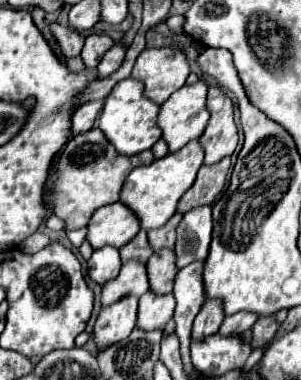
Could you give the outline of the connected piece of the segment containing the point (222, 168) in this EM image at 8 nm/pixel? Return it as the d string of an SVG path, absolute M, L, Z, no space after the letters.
M223 158L219 164L213 166L201 166L195 184L181 196L177 212L185 214L195 206L215 204L215 200L219 200L219 196L225 190L227 174L229 174L229 158Z

